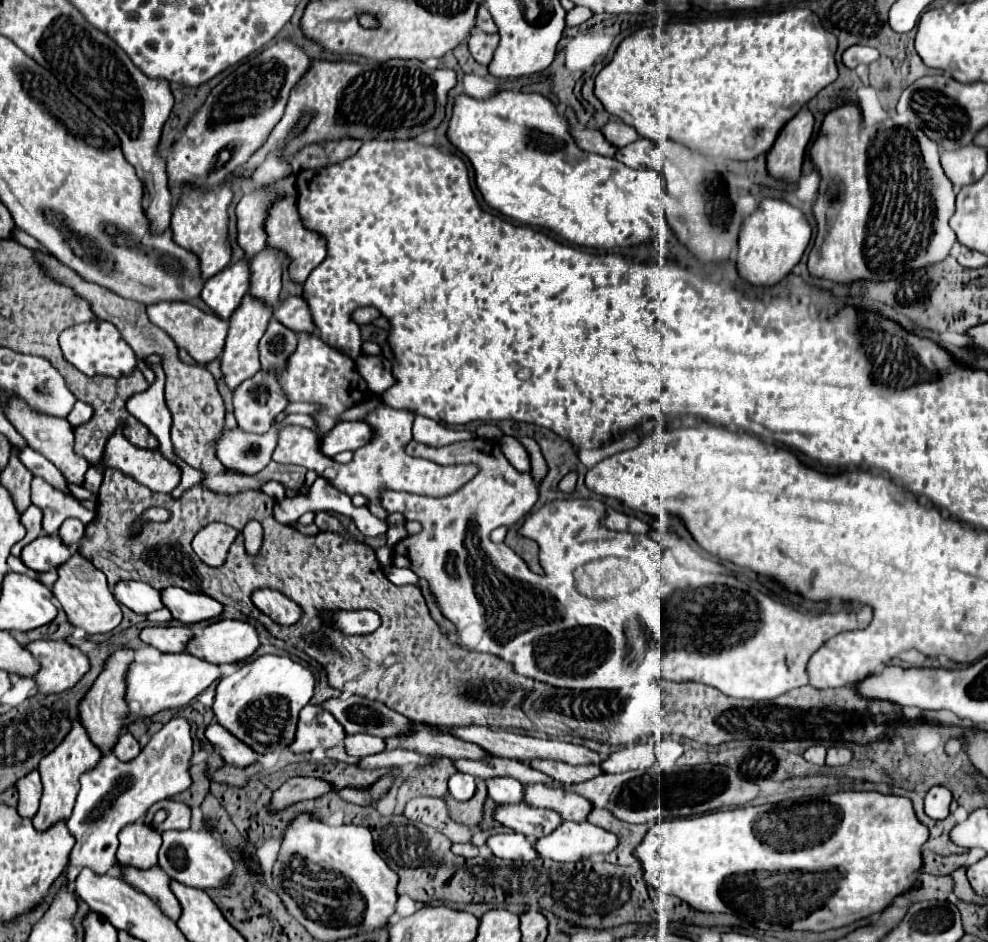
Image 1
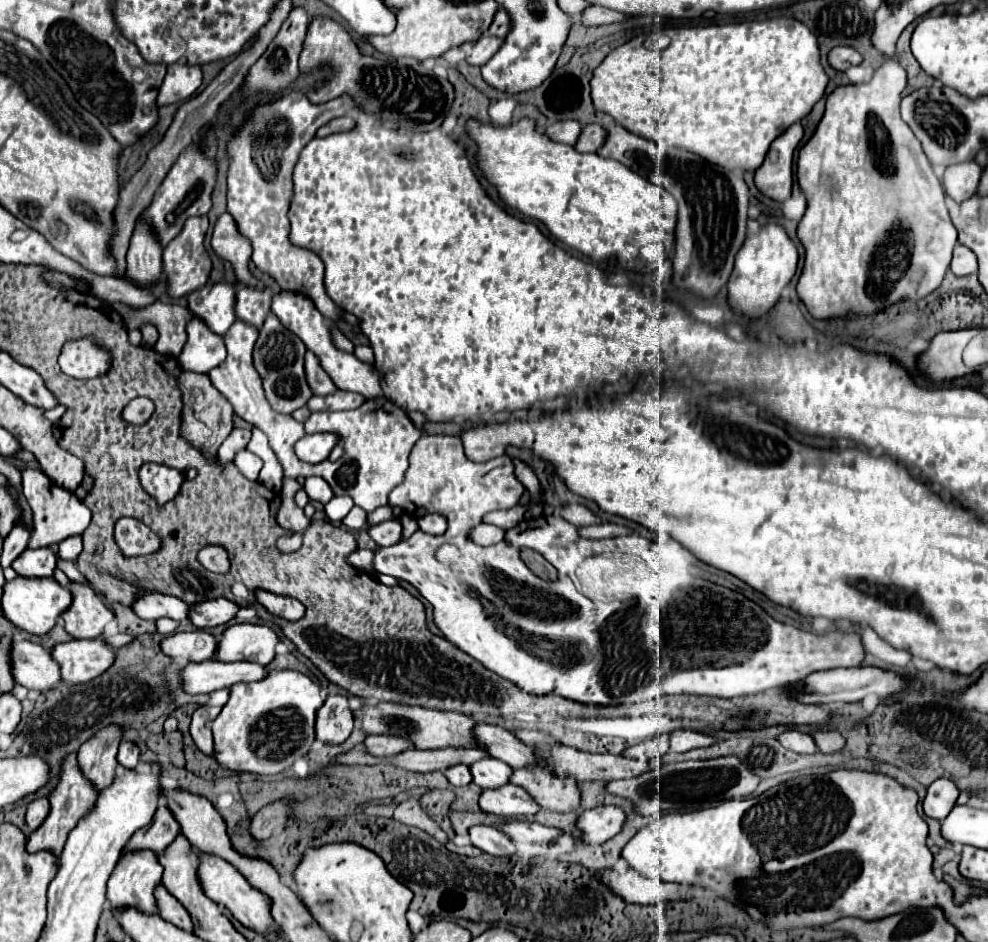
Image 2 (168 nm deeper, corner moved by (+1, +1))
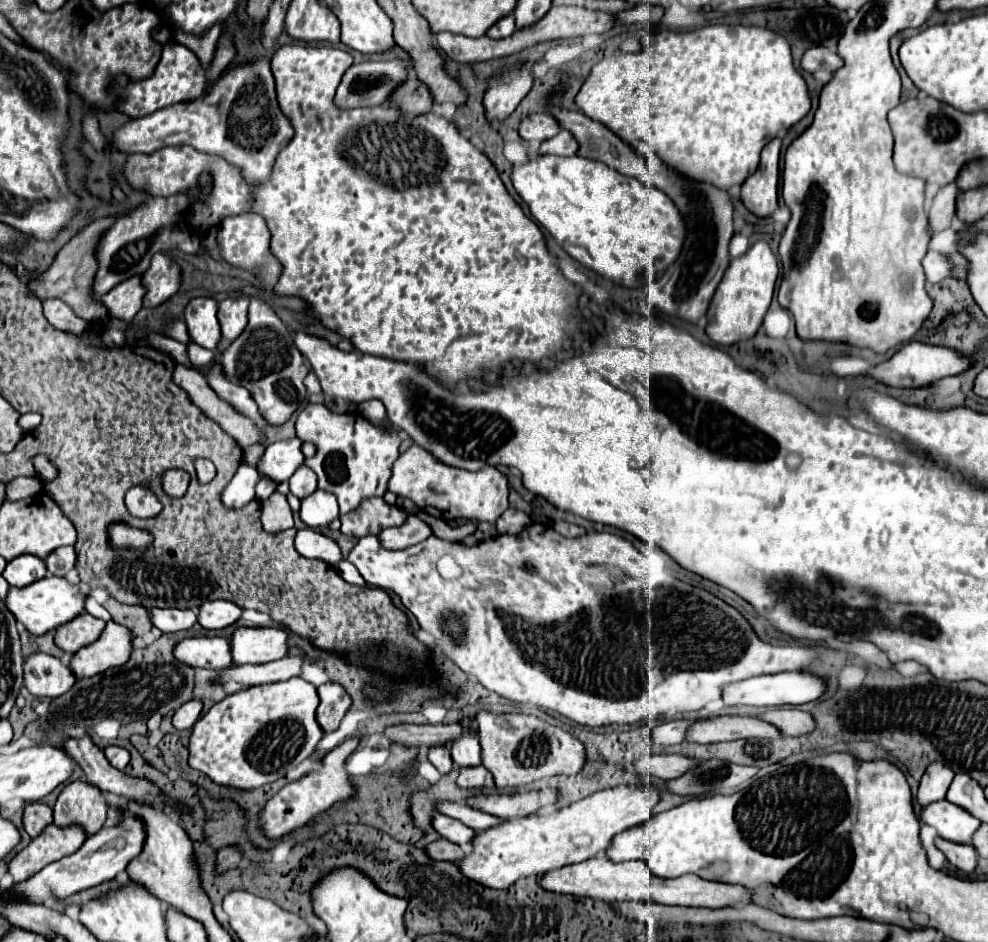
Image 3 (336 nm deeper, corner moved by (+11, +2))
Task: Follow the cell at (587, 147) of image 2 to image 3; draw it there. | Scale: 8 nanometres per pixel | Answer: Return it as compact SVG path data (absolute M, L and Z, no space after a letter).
M560 130L554 138L540 144L538 154L556 154L556 156L572 156L578 152L578 142L568 130Z

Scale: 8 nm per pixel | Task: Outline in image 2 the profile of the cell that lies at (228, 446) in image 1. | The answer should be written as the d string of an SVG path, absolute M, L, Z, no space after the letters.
M242 449L242 451L236 455L234 461L236 461L238 471L240 471L246 479L258 481L258 473L260 473L260 469L262 469L262 459L260 459L260 457L256 457L254 453L250 453L248 449Z

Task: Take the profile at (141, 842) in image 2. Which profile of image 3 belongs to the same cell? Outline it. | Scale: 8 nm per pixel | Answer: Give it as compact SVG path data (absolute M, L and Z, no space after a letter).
M128 812L120 826L104 826L100 832L92 834L72 856L66 856L66 858L58 860L56 864L46 866L42 872L38 872L36 876L32 876L26 882L14 884L12 892L28 898L32 902L50 902L56 896L68 898L86 888L100 886L104 882L114 880L116 876L120 876L126 870L126 866L142 852L144 840L146 840L144 820L140 820L140 816Z

